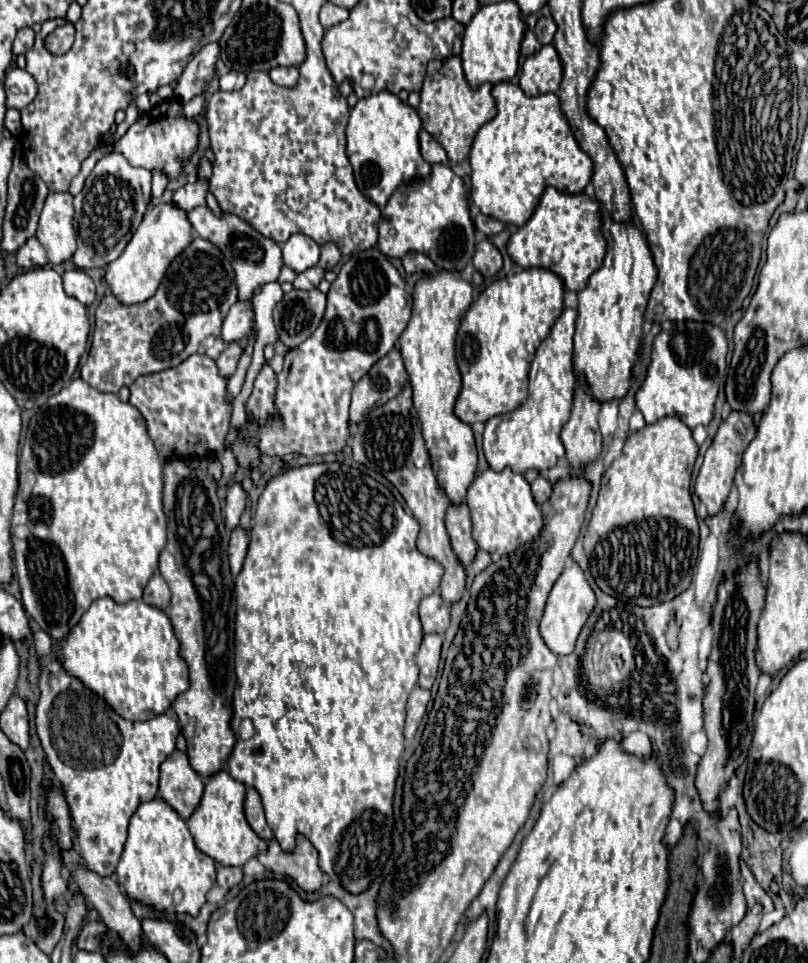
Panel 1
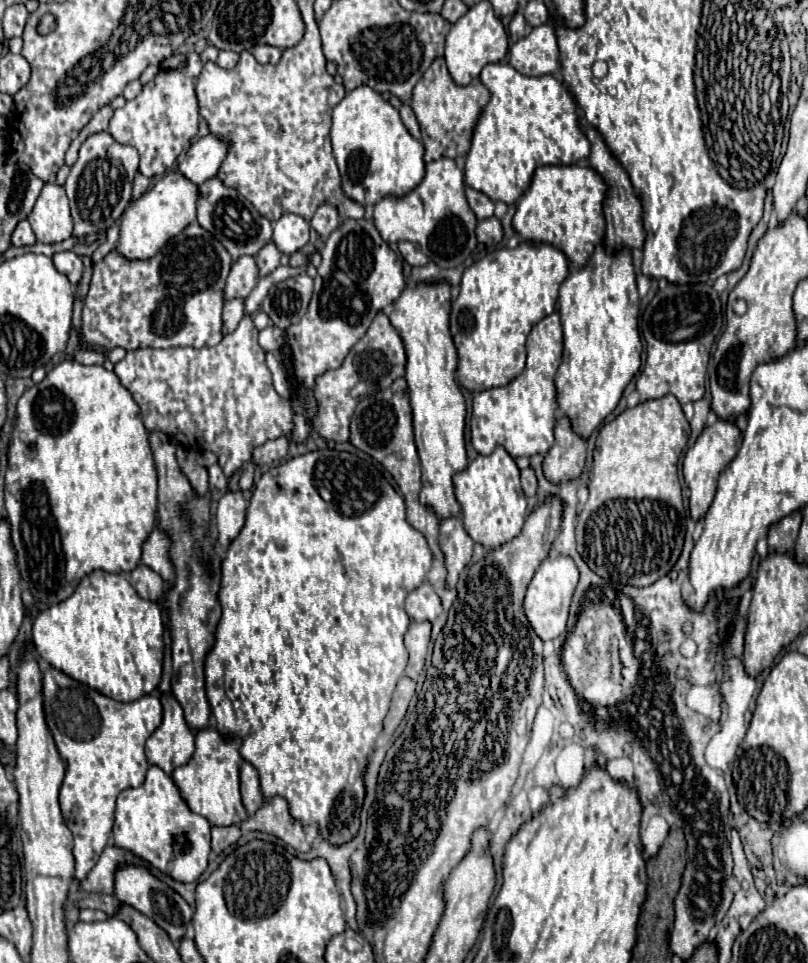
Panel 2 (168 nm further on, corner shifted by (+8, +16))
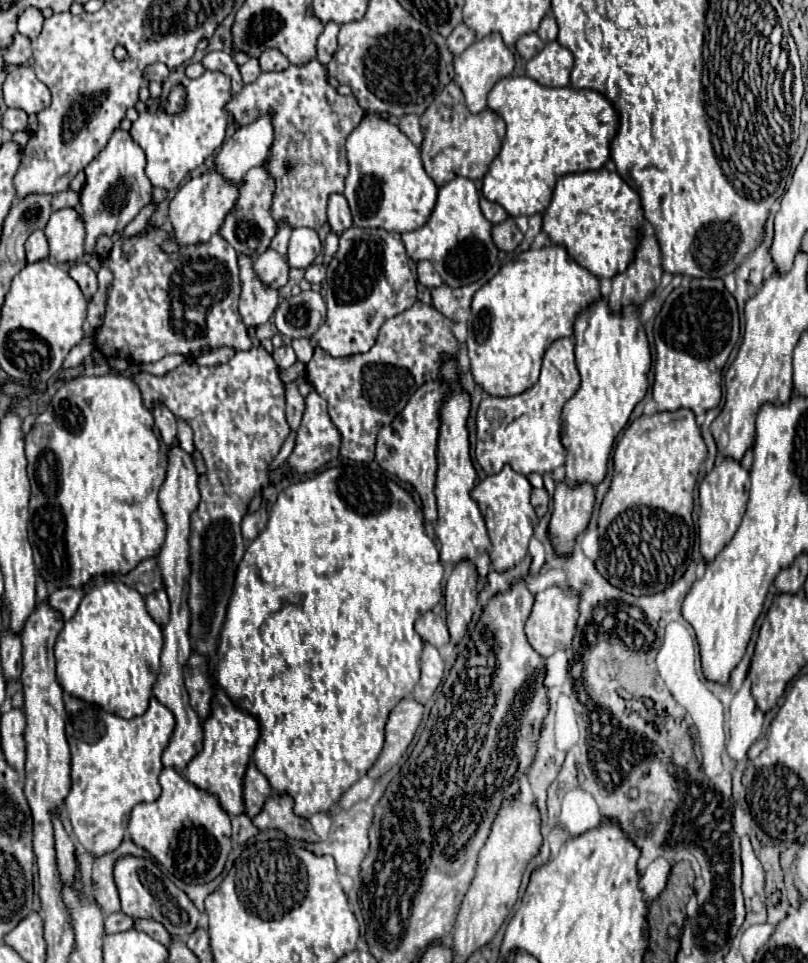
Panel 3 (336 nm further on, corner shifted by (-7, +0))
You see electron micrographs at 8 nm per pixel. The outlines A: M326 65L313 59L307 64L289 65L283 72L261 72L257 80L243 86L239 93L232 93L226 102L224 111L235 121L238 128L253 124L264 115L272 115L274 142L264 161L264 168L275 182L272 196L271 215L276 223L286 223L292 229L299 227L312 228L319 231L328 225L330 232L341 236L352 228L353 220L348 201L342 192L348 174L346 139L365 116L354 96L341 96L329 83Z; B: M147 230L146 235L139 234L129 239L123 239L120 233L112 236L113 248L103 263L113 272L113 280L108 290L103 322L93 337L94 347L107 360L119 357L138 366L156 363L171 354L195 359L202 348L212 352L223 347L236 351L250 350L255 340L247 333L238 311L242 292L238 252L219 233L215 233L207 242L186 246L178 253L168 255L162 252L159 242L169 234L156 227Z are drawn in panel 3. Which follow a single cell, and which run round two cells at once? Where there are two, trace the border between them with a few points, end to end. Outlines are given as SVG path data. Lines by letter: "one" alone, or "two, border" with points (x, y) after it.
A: two, border (341, 194), (334, 193), (327, 201), (327, 223)
B: one

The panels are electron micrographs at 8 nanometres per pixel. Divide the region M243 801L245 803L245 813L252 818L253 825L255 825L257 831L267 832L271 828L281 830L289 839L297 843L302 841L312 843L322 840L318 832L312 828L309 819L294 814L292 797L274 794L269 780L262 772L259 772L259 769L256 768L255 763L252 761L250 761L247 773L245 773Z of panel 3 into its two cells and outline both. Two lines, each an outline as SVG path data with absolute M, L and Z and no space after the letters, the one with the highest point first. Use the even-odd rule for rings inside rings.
M250 761L243 782L243 801L247 816L252 819L258 816L272 794L274 793L269 780L259 772L255 763Z
M272 794L258 816L252 819L257 831L281 830L293 842L318 842L322 840L309 819L294 814L294 802L288 795Z

